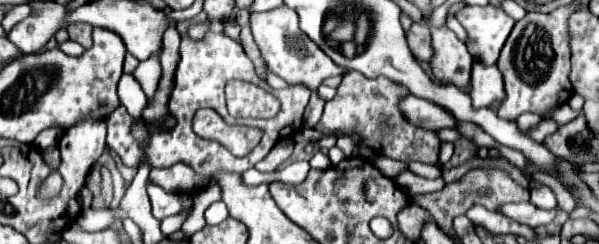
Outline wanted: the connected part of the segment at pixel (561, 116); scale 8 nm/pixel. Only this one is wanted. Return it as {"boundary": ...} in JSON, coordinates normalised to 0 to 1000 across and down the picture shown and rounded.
{"boundary":[[[942,422],[940,430],[928,443],[920,475],[920,488],[930,500],[933,512],[940,512],[942,504],[948,504],[955,488],[965,480],[965,471],[972,471],[973,451],[968,447],[965,455],[953,451],[948,422]]]}

